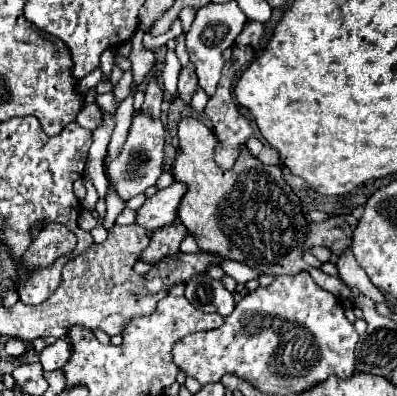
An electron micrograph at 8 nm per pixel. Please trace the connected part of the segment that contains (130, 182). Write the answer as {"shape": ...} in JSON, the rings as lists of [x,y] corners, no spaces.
{"shape":[[[138,111],[132,117],[132,125],[128,131],[128,137],[122,145],[122,151],[116,159],[112,159],[106,167],[106,177],[114,185],[118,197],[122,201],[128,201],[140,193],[144,193],[148,187],[156,183],[156,179],[162,173],[162,159],[164,159],[164,127],[160,119],[154,119],[142,111]]]}

